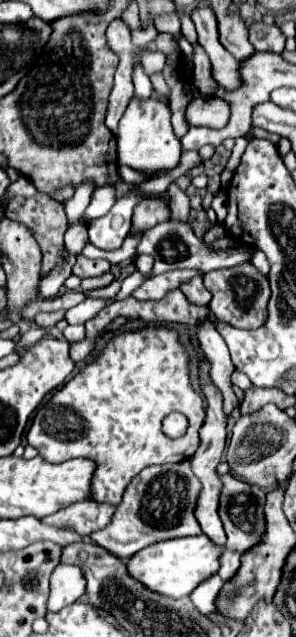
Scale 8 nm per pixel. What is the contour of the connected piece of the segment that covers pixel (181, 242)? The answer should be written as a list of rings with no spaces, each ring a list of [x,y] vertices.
[[[167,221],[167,223],[159,223],[155,225],[151,231],[147,231],[141,239],[141,243],[137,245],[137,255],[141,253],[149,253],[155,259],[155,267],[153,273],[167,273],[167,271],[175,271],[175,269],[197,269],[203,275],[215,269],[223,269],[223,267],[235,267],[239,263],[249,261],[251,257],[251,247],[239,247],[239,249],[209,249],[209,245],[205,245],[201,239],[195,237],[195,233],[191,231],[189,223],[179,223],[179,221]]]

